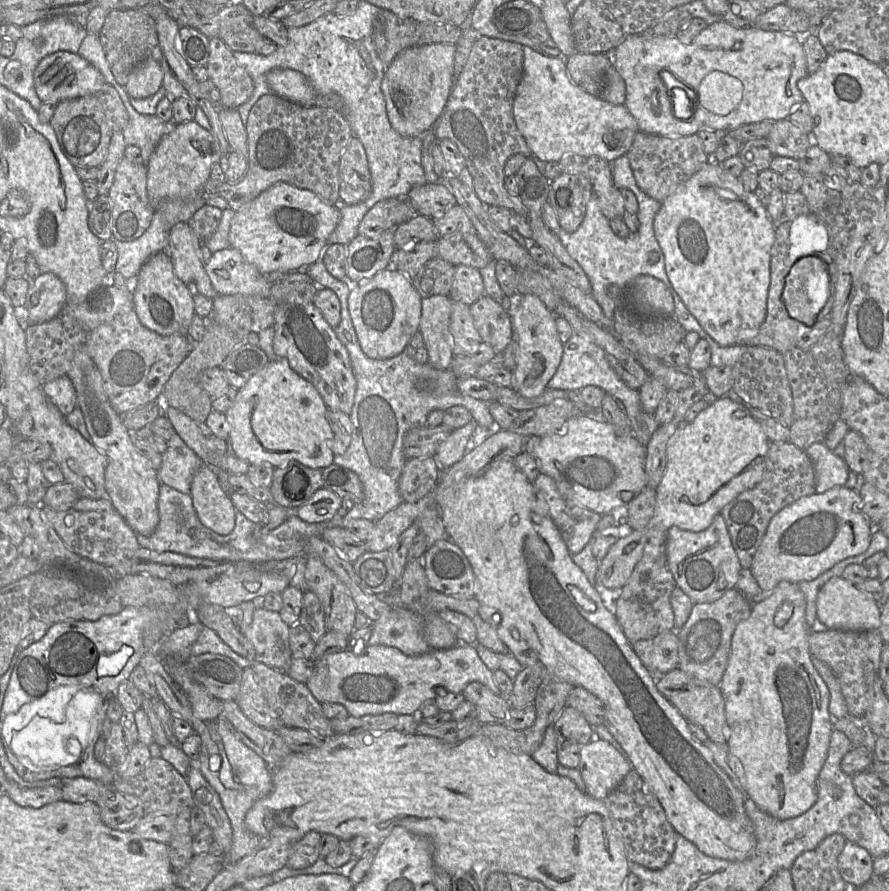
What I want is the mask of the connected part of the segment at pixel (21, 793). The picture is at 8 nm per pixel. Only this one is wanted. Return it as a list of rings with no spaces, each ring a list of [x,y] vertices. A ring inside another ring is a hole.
[[[10,779],[6,781],[2,792],[22,807],[40,808],[44,805],[62,800],[62,790],[59,787],[26,788]]]

